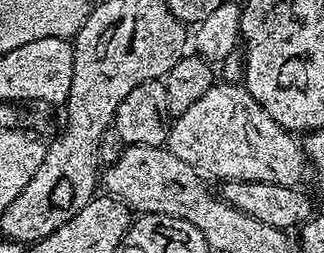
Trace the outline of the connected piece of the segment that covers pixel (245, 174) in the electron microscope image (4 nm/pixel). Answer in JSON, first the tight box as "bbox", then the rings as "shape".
{"bbox":[166,83,308,187],"shape":[[[215,83],[190,109],[175,117],[166,146],[198,172],[224,182],[270,182],[297,187],[308,172],[301,143],[266,114],[247,88],[237,83]]]}

